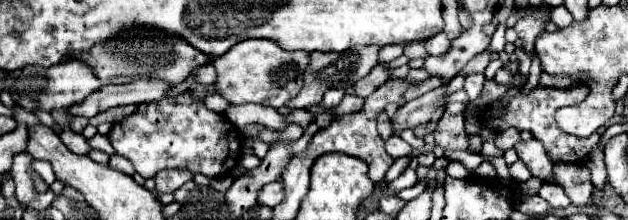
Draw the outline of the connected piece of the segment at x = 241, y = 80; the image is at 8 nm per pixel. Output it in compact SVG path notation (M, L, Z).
M243 40L241 44L235 44L227 54L217 56L213 66L217 70L217 92L229 102L229 104L247 104L255 102L261 106L281 108L289 98L297 96L297 90L301 90L303 72L309 64L307 54L297 52L285 52L275 42L269 40Z

